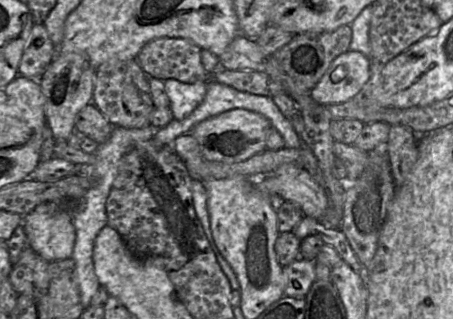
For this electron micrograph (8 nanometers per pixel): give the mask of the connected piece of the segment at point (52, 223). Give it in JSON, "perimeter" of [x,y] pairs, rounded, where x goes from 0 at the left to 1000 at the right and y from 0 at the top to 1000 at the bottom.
{"perimeter":[[[97,633],[51,677],[60,768],[106,821],[159,806],[168,721],[161,687],[121,636]]]}

